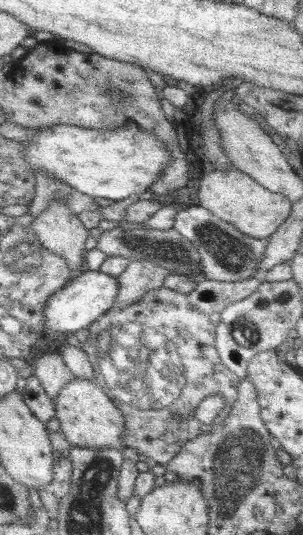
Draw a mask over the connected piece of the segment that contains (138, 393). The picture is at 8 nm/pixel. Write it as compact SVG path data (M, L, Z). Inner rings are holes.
M166 286L150 292L141 302L136 302L129 308L113 308L101 316L95 326L91 328L93 340L85 350L93 352L95 367L97 368L97 382L115 399L117 406L128 417L128 431L124 436L124 444L129 448L136 448L141 458L151 457L158 464L167 466L182 450L183 447L198 436L212 433L217 426L223 426L231 416L239 398L242 378L233 372L223 362L217 349L217 327L208 314L195 308L186 294L171 290ZM188 389L193 398L185 396ZM220 394L227 399L225 410L219 415L213 425L201 422L196 413L187 414L187 419L177 423L176 412L196 412L199 405L209 395Z

